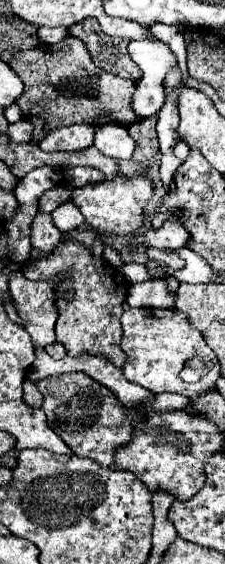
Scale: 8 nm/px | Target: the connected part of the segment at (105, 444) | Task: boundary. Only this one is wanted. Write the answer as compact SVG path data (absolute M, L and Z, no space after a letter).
M63 374L63 376L49 376L37 382L39 392L43 394L43 412L47 414L47 422L57 436L61 436L67 446L77 456L93 458L101 466L111 466L115 462L115 450L127 446L131 442L131 434L137 422L141 422L141 412L175 412L187 406L187 398L181 394L155 394L145 404L127 412L117 396L87 374Z

